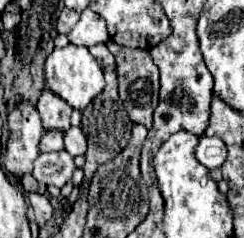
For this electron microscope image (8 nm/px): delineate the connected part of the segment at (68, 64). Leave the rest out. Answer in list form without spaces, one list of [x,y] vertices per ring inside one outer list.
[[[67,44],[65,48],[55,48],[45,60],[45,86],[55,92],[55,96],[67,100],[67,104],[75,110],[85,110],[87,104],[105,88],[103,72],[97,60],[89,54],[85,46]]]

